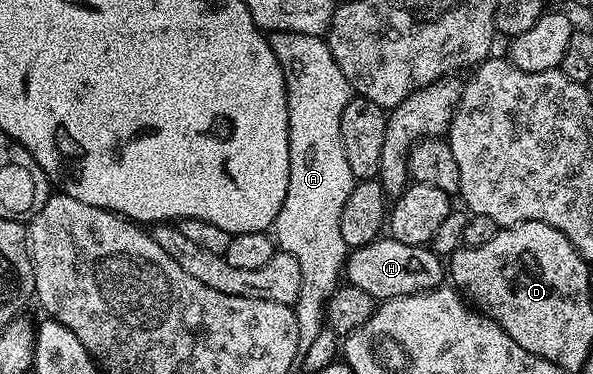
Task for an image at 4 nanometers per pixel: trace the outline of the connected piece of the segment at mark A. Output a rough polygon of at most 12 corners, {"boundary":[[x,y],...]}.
{"boundary":[[274,31],[290,185],[274,224],[302,269],[298,356],[346,267],[354,98],[327,38]]}

